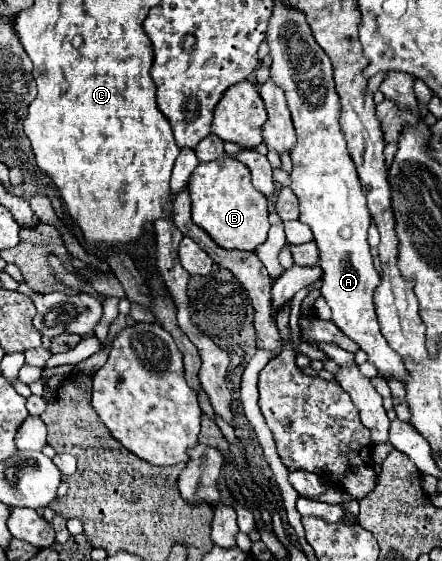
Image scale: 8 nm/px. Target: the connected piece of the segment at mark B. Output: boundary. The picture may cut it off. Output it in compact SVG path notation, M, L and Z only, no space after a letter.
M224 154L212 162L200 162L188 180L188 192L192 200L192 220L206 230L222 248L256 250L266 240L270 230L268 200L252 186L250 170L234 156Z

